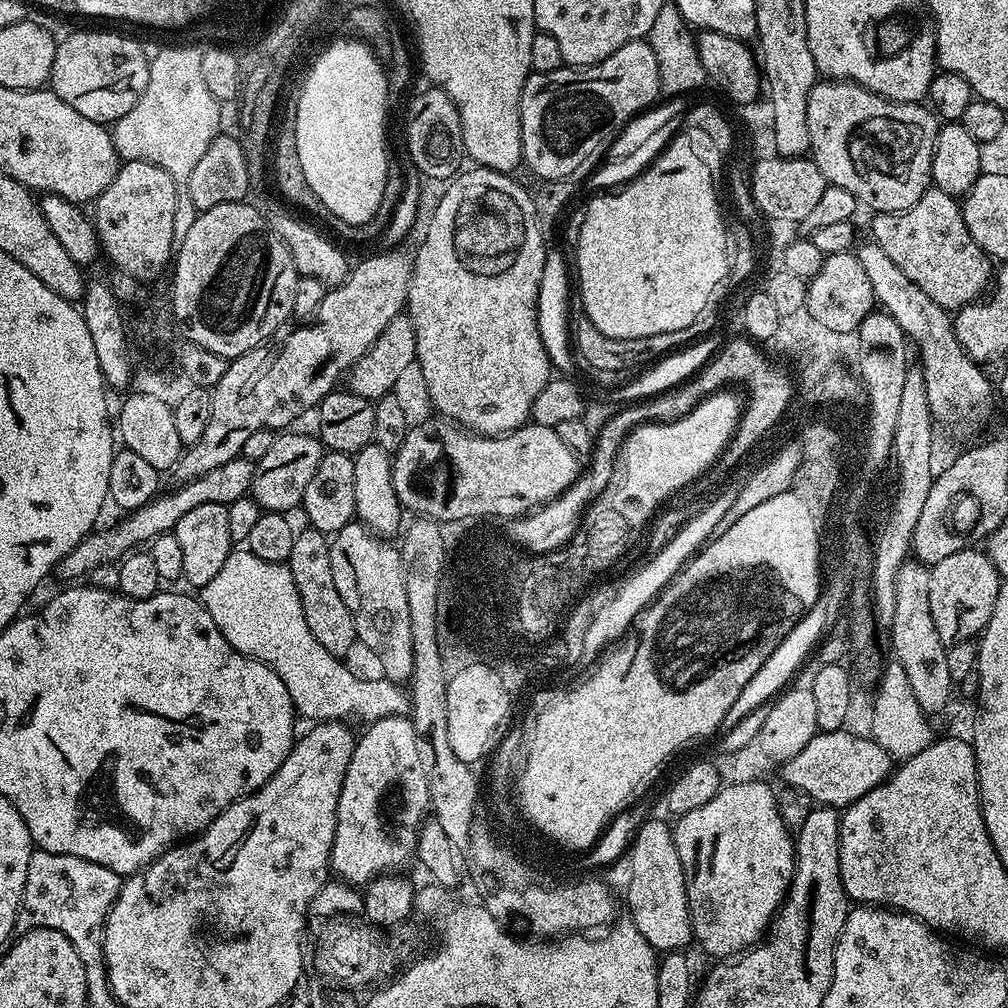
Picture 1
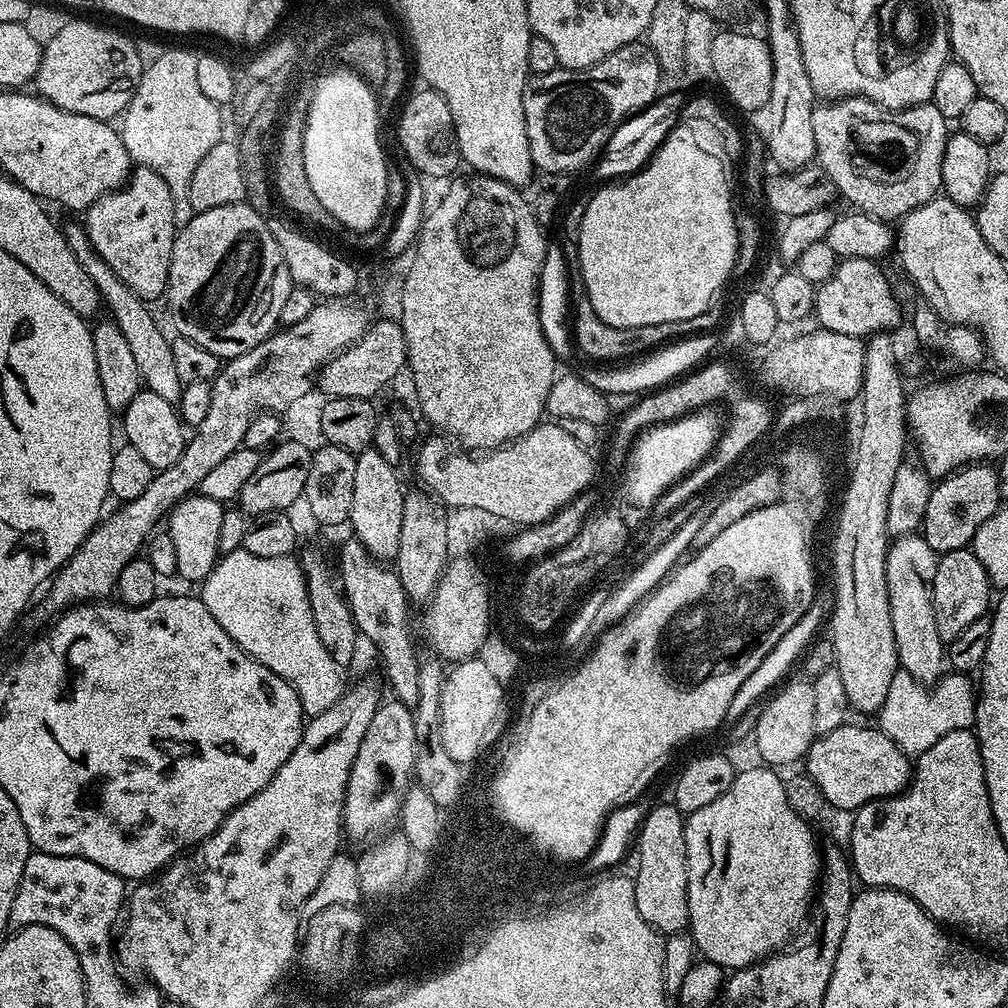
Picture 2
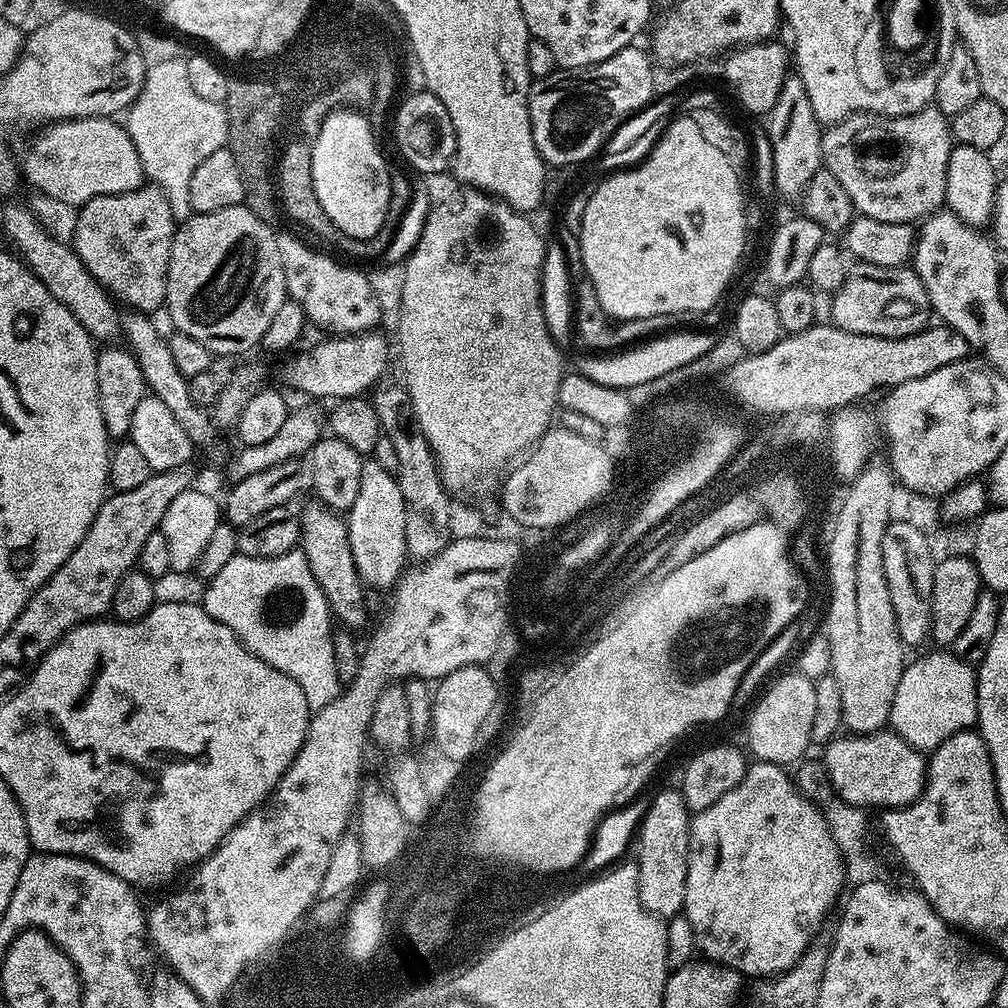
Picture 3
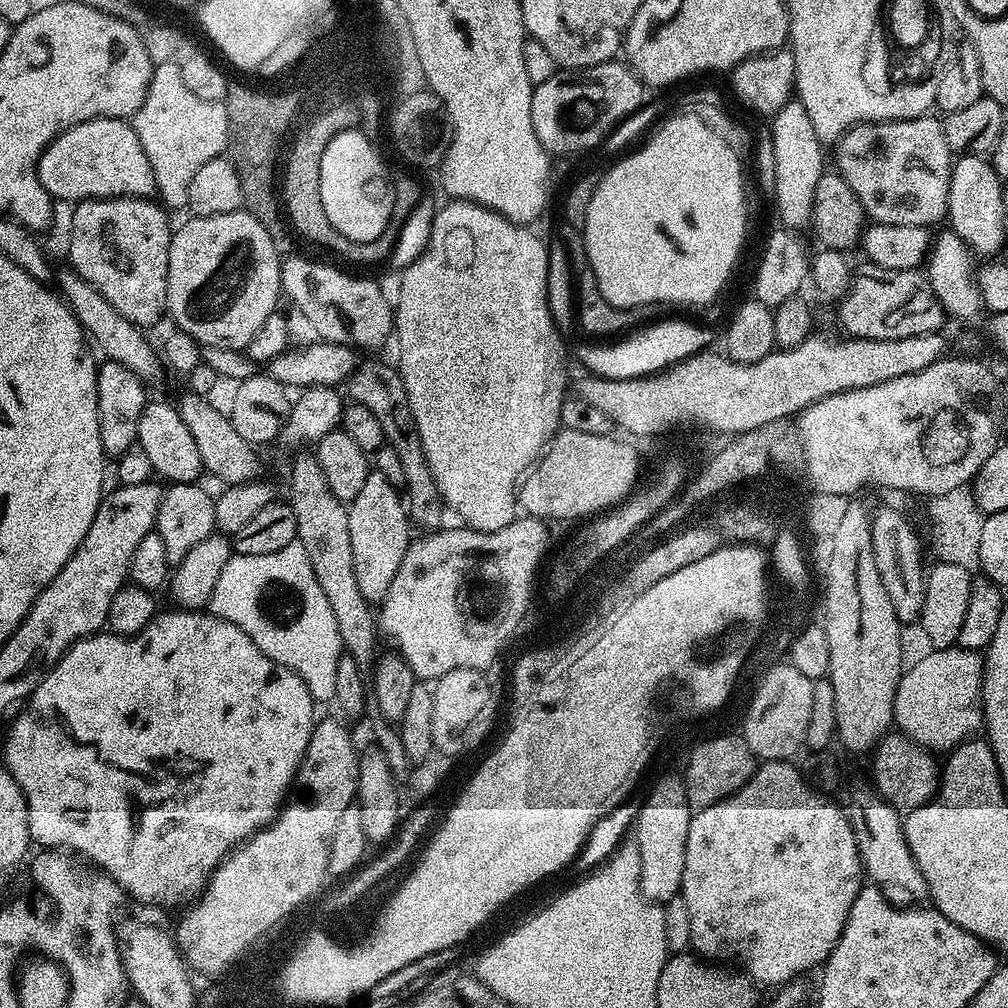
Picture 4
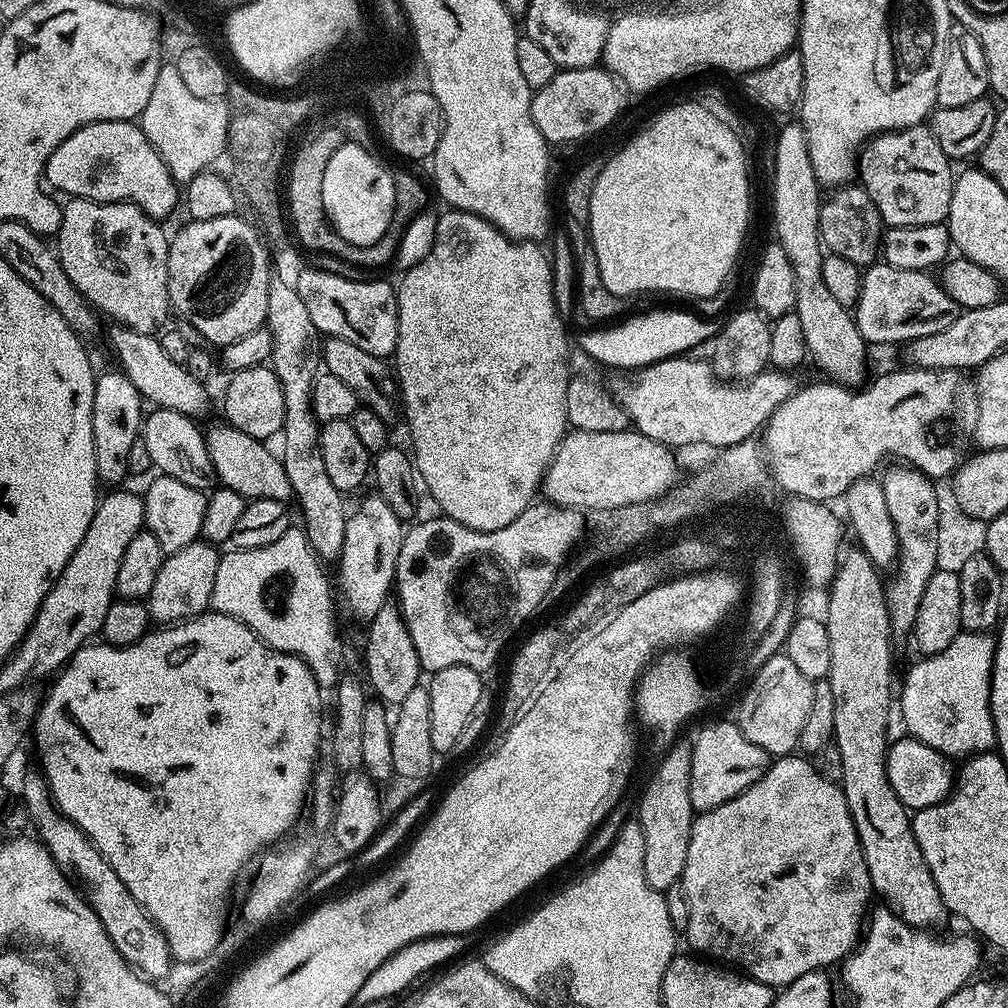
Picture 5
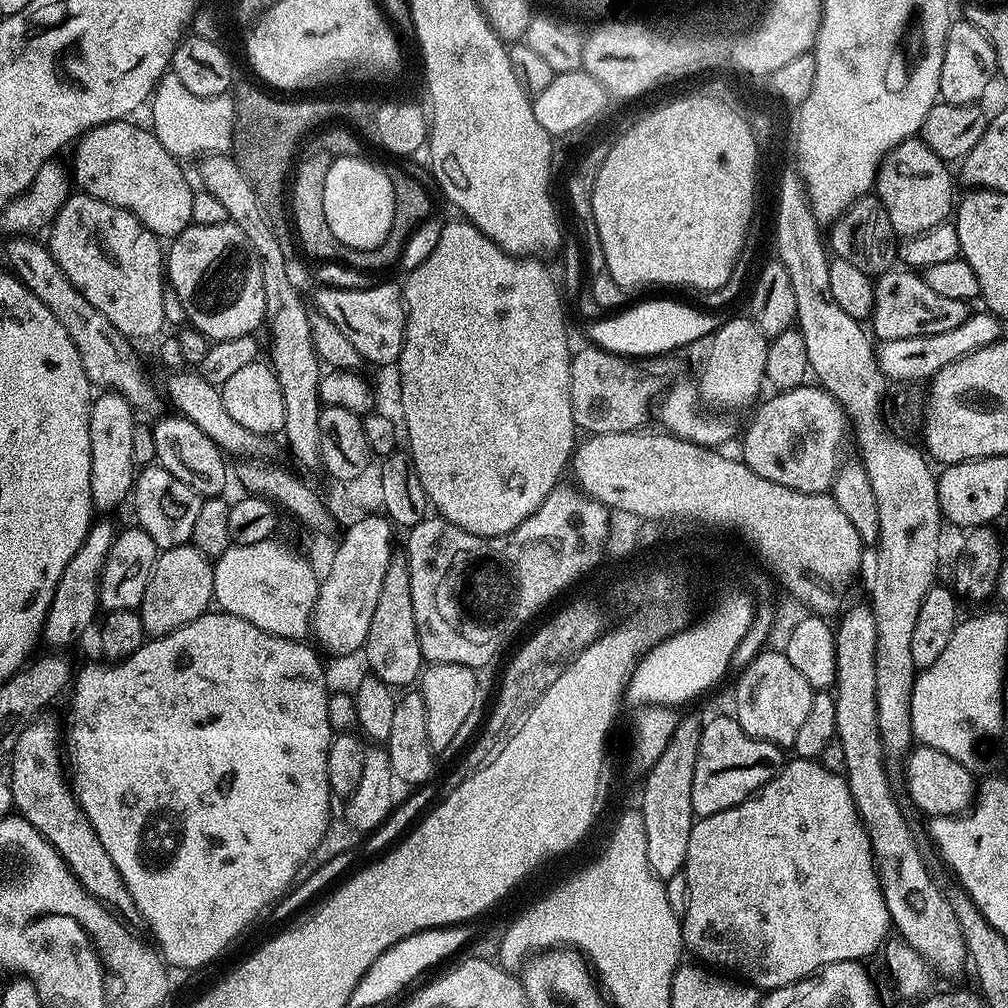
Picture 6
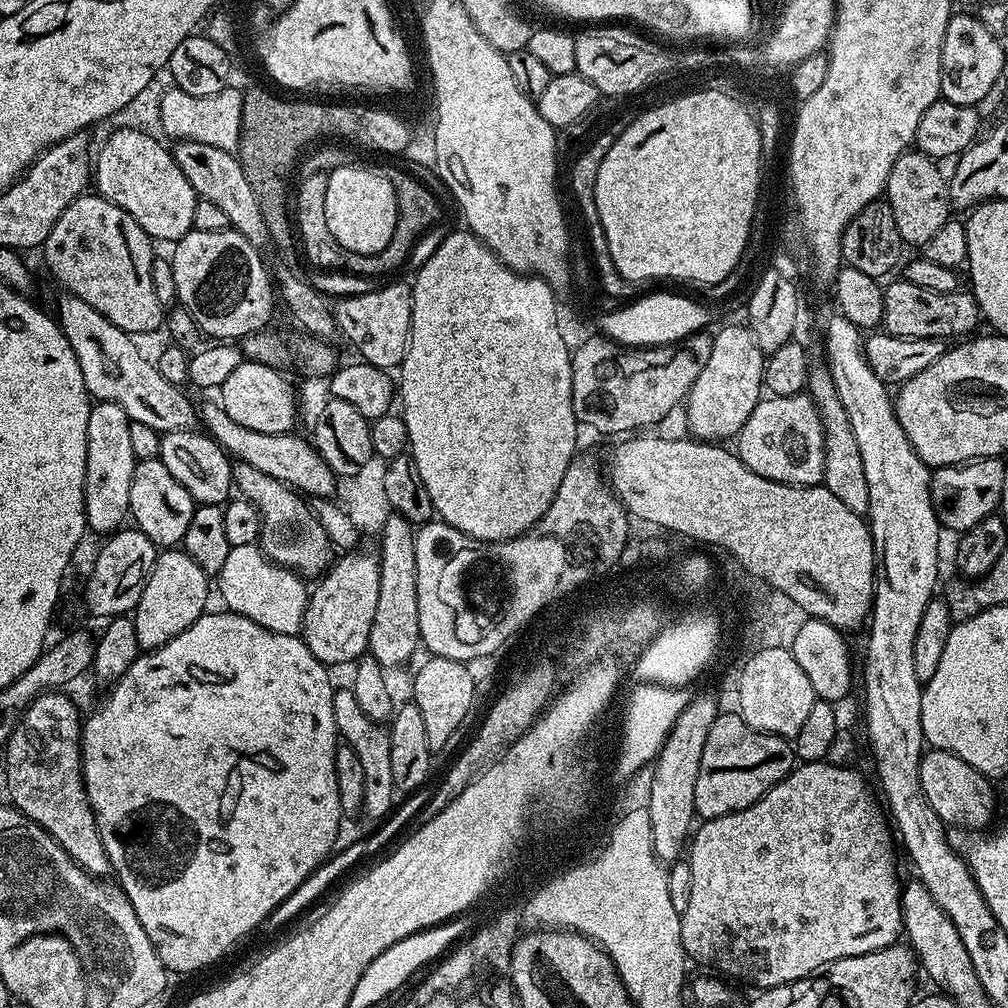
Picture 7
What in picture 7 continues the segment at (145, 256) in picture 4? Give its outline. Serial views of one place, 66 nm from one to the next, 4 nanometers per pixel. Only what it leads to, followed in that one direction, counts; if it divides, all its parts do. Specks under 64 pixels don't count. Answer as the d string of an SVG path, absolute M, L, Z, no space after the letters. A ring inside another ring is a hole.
M83 194L66 206L42 245L52 276L69 296L90 302L98 314L129 334L152 332L163 325L166 310L158 302L151 277L152 237L114 202L99 194Z

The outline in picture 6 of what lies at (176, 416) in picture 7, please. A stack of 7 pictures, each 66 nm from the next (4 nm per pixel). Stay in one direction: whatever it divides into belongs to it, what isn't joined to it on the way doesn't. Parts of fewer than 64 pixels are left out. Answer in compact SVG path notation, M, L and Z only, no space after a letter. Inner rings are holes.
M28 236L11 237L6 246L9 260L7 263L11 271L15 272L27 289L34 294L34 298L38 298L38 302L42 302L42 306L46 306L46 310L50 310L54 318L62 322L66 334L70 334L70 342L74 342L78 350L78 358L82 358L82 366L86 370L88 380L97 389L125 396L133 409L141 413L158 411L160 400L162 404L161 393L160 396L156 393L155 386L140 369L140 360L132 349L133 341L123 336L114 326L114 322L109 322L96 307L86 302L86 298L82 298L77 287L66 278L66 274L62 273L62 268L58 266L47 245L34 240L36 239Z

